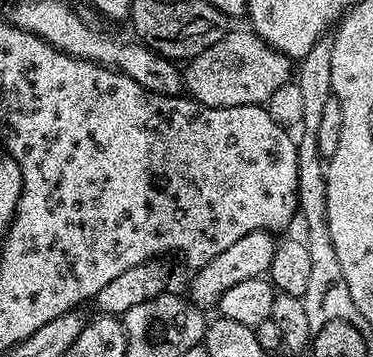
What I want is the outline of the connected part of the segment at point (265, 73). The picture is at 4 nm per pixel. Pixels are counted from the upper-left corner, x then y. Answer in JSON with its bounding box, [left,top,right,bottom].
[182,28,293,106]

